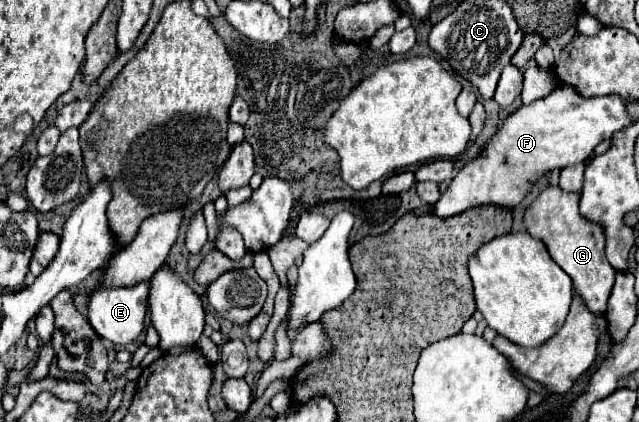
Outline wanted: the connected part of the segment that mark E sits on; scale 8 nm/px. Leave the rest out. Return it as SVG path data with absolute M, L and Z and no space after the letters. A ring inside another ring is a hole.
M141 281L139 285L133 285L133 287L115 287L115 289L97 283L97 287L93 289L93 293L89 295L89 301L87 301L89 323L95 329L95 333L115 345L127 345L127 343L135 341L141 335L141 331L145 329L147 289L149 289L147 281Z

